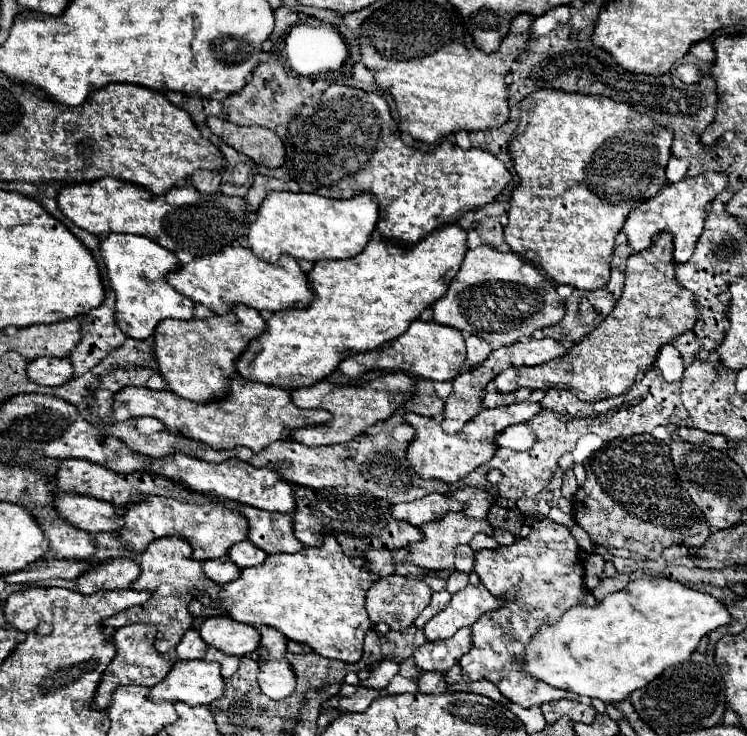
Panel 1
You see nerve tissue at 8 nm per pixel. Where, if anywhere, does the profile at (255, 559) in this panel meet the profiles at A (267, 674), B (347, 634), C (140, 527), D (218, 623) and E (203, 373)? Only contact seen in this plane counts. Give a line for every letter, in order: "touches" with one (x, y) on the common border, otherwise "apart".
A: apart
B: touches (255, 566)
C: touches (234, 544)
D: apart
E: apart

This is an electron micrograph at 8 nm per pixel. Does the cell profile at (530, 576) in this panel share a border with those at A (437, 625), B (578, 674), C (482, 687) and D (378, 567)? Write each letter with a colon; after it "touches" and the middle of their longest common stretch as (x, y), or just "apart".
A: touches (495, 596)
B: touches (535, 635)
C: touches (492, 683)
D: apart

